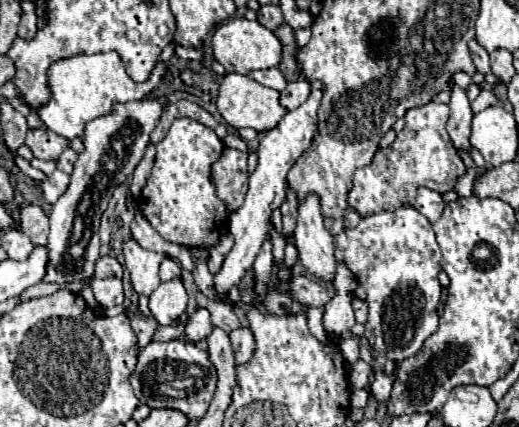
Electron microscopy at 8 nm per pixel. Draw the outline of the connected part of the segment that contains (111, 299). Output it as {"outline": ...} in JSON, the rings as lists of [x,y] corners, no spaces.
{"outline":[[[95,278],[91,288],[93,288],[97,302],[103,308],[113,308],[117,304],[123,304],[123,286],[119,278],[105,278],[105,280]]]}

